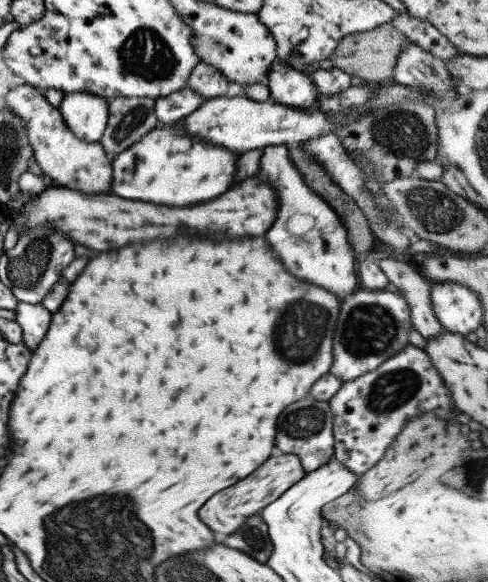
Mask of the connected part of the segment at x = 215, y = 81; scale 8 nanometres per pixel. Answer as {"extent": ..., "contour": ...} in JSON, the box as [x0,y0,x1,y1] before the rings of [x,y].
{"extent":[186,61,228,100],"contour":[[[199,61],[190,72],[186,86],[188,89],[192,89],[194,93],[198,93],[204,100],[207,100],[216,96],[224,96],[228,81],[218,69]]]}

